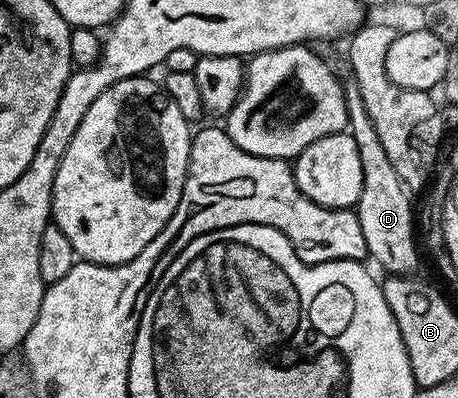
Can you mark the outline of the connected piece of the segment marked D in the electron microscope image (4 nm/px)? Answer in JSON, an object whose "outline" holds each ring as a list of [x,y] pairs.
{"outline":[[[352,83],[344,86],[347,103],[347,131],[355,139],[355,147],[359,147],[359,159],[363,162],[363,195],[359,195],[355,212],[359,219],[359,227],[363,227],[363,239],[367,239],[367,251],[372,260],[377,260],[389,275],[413,275],[417,269],[417,241],[413,238],[413,205],[409,202],[410,190],[405,188],[399,179],[395,167],[391,167],[391,159],[387,159],[387,151],[383,151],[383,143],[375,132],[375,123],[371,123],[371,115],[367,115],[367,106],[363,103],[363,95],[359,95],[359,87]]]}

